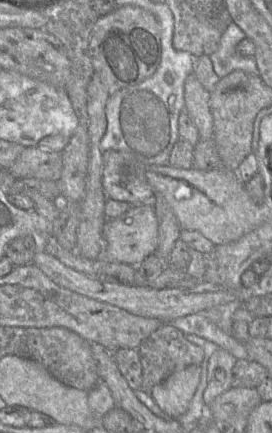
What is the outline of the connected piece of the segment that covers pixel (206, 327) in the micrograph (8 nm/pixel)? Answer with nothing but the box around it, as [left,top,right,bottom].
[170,313,253,361]

